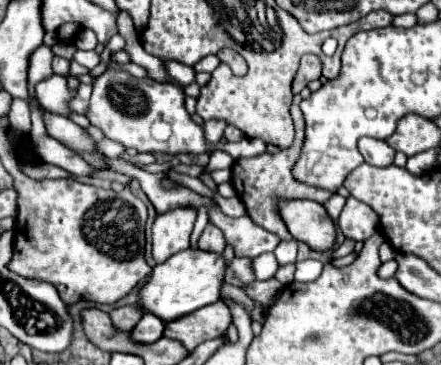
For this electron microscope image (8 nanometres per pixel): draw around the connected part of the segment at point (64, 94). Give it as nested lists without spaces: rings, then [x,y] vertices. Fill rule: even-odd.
[[[52,75],[48,79],[42,79],[35,88],[36,97],[40,101],[40,105],[52,113],[60,113],[64,117],[68,117],[72,111],[68,109],[68,99],[72,99],[76,95],[76,91],[68,91],[66,87],[66,77],[62,75]]]

